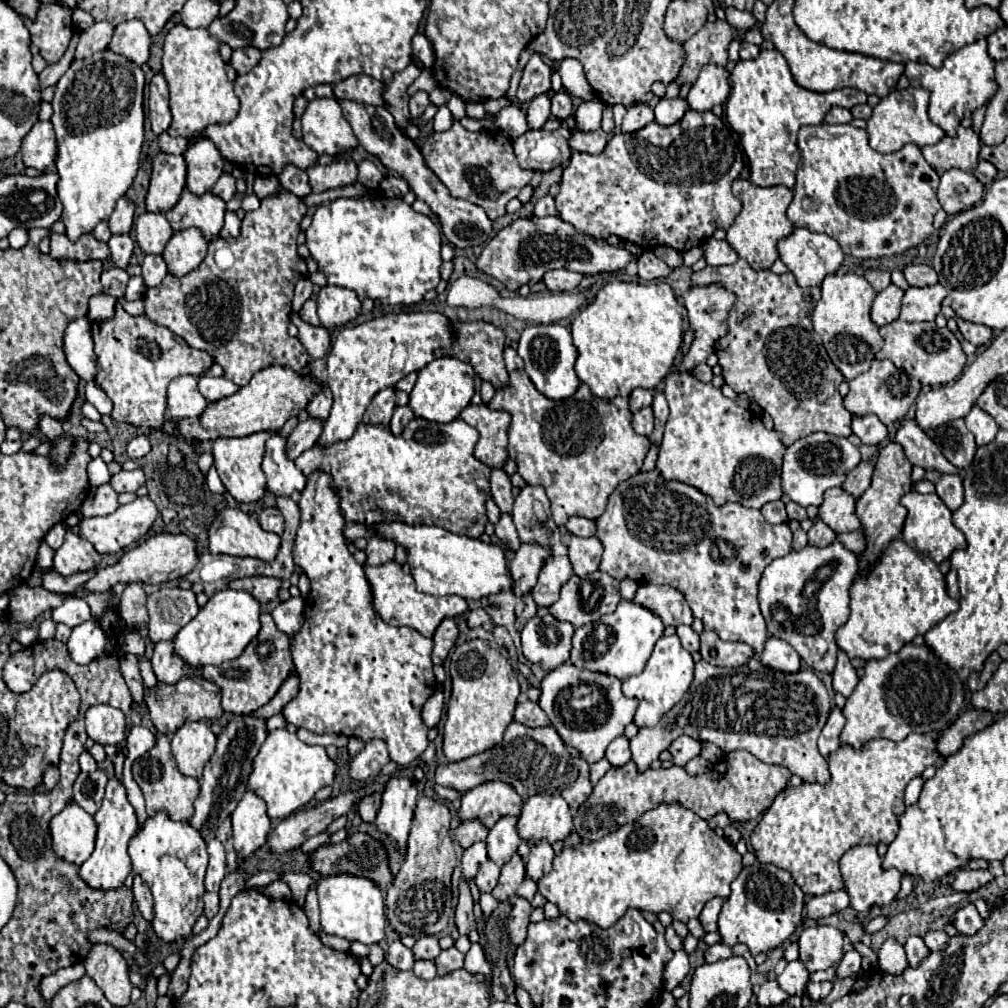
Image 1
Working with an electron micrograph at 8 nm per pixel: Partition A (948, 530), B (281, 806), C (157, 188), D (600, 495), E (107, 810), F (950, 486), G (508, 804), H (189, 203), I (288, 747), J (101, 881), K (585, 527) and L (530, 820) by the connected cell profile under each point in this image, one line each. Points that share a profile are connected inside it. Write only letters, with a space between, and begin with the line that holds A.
A
B I
C
D
E J
F
G
H
K
L

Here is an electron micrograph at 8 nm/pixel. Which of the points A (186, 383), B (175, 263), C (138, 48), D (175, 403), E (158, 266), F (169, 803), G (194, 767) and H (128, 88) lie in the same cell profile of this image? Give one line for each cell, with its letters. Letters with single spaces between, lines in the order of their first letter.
A D
B
C
E
F
G
H

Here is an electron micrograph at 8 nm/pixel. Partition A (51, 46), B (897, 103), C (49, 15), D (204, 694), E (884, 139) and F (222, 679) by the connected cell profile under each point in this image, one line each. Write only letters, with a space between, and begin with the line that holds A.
A C
B E
D
F

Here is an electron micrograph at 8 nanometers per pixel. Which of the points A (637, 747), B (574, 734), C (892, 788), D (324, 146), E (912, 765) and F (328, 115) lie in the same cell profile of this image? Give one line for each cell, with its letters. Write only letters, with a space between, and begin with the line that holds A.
A
B
C E
D F

